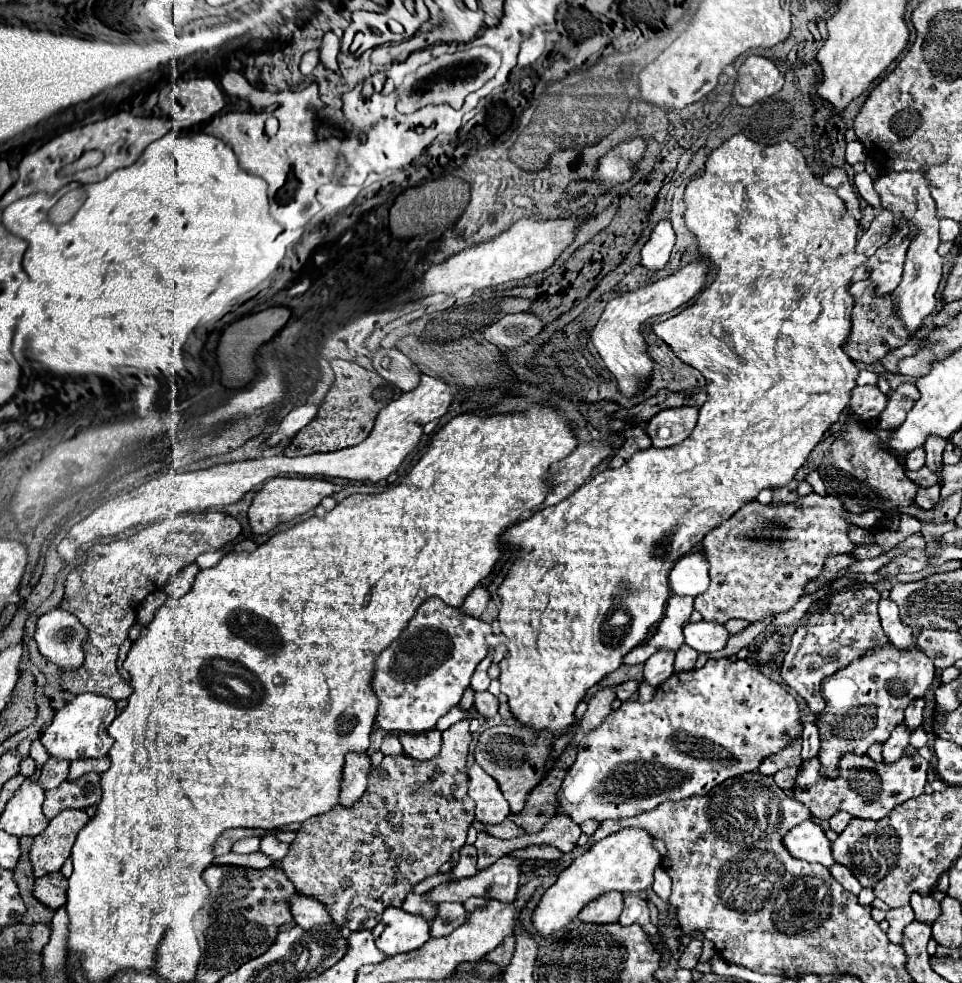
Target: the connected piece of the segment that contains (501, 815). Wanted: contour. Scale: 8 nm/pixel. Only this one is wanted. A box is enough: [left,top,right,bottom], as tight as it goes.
[469,764,509,824]

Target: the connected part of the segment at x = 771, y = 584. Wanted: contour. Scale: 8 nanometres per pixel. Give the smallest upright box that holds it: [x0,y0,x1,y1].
[695,492,855,622]

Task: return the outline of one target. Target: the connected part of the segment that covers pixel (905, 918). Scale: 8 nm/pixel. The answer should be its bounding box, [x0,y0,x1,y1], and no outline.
[887,906,913,944]

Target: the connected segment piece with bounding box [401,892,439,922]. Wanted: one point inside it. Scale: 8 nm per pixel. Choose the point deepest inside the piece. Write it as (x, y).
(414, 904)

